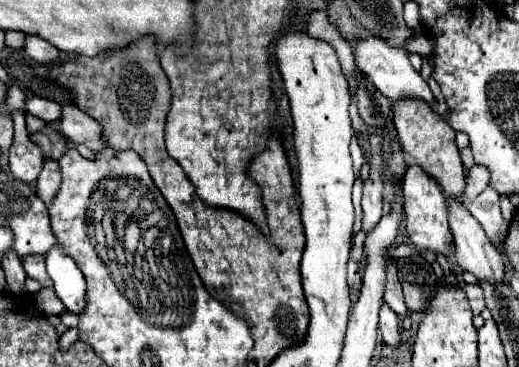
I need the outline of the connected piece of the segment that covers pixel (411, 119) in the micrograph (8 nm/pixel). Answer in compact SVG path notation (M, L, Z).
M396 101L392 103L392 117L402 149L440 183L448 197L460 197L466 185L466 173L460 161L460 151L454 143L454 129L442 119L442 115L426 105L426 101Z

